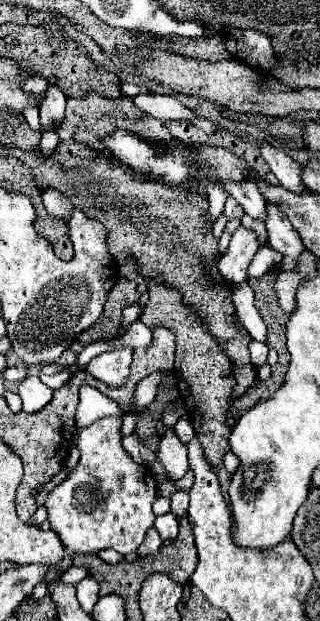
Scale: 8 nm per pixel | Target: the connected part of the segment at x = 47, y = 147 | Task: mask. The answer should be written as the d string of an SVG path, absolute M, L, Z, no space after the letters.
M42 133L42 143L40 143L42 155L44 155L44 157L50 157L50 155L56 151L58 143L60 143L60 139L58 139L56 133Z

